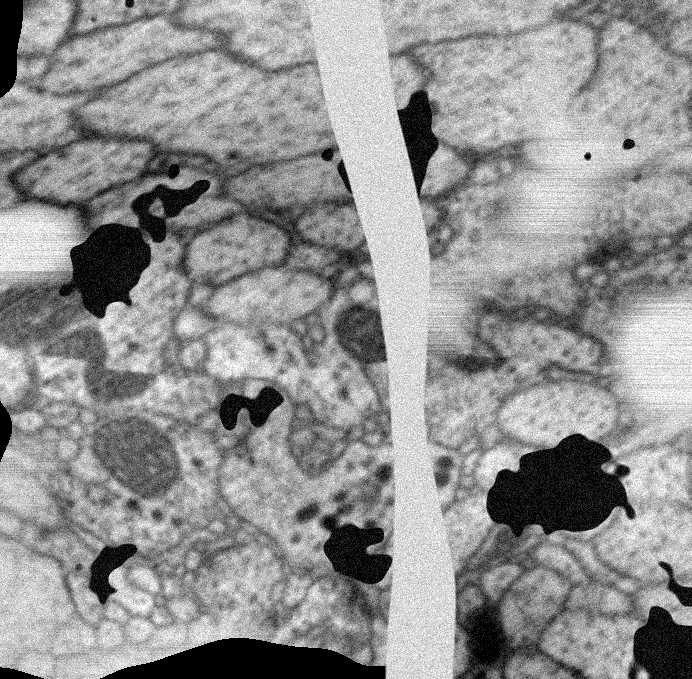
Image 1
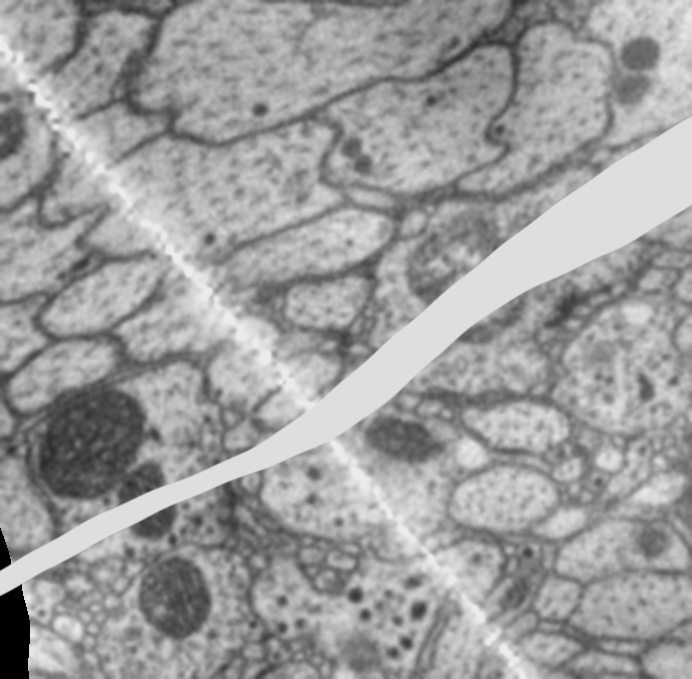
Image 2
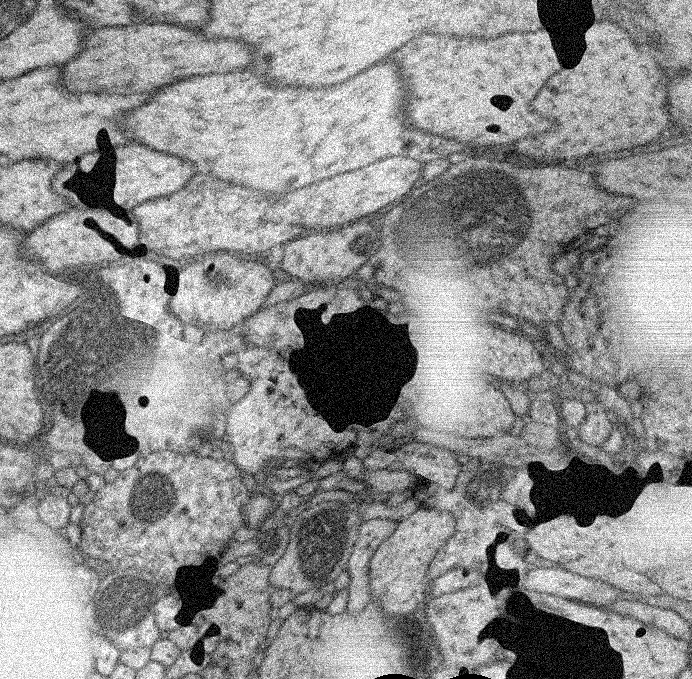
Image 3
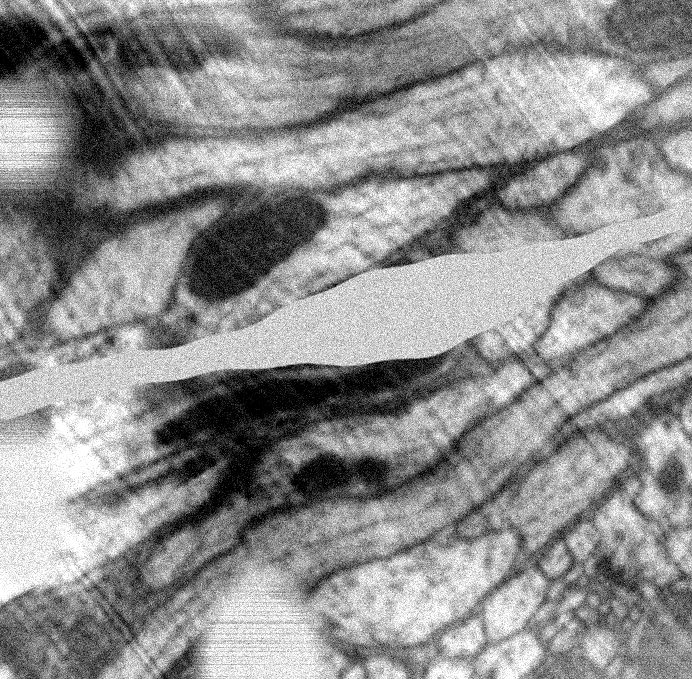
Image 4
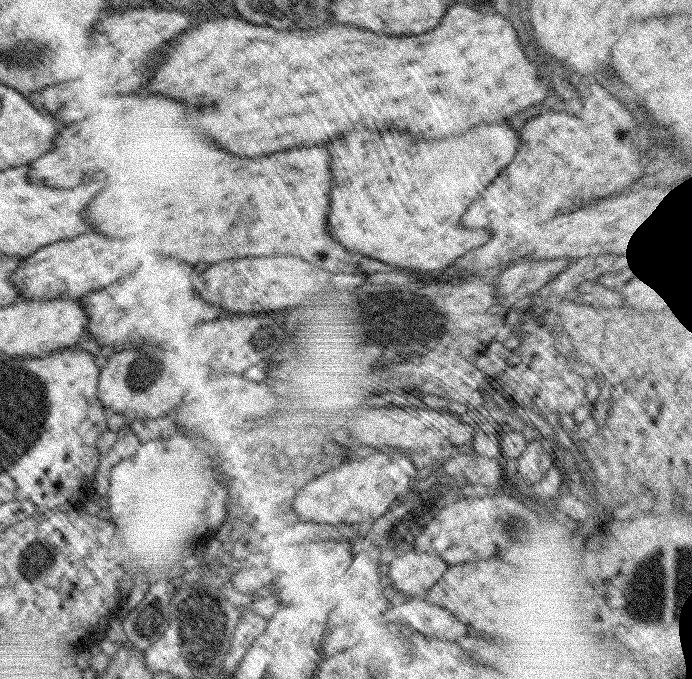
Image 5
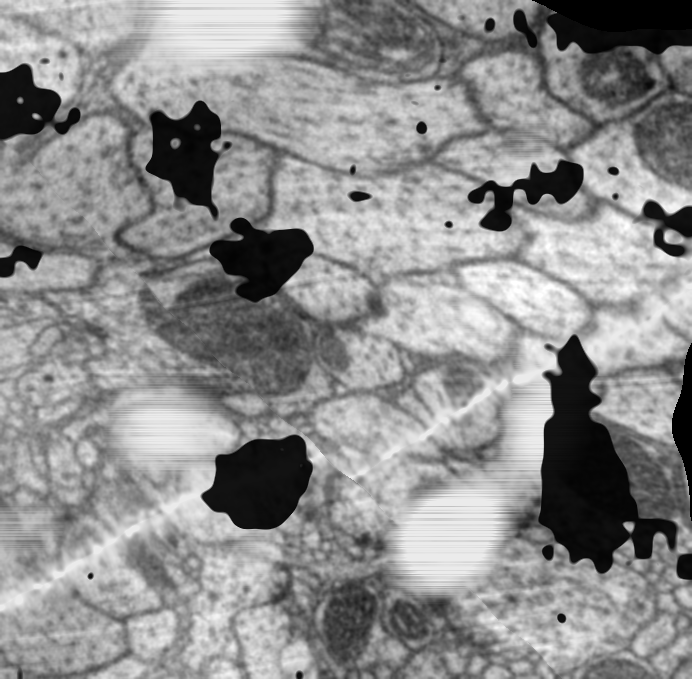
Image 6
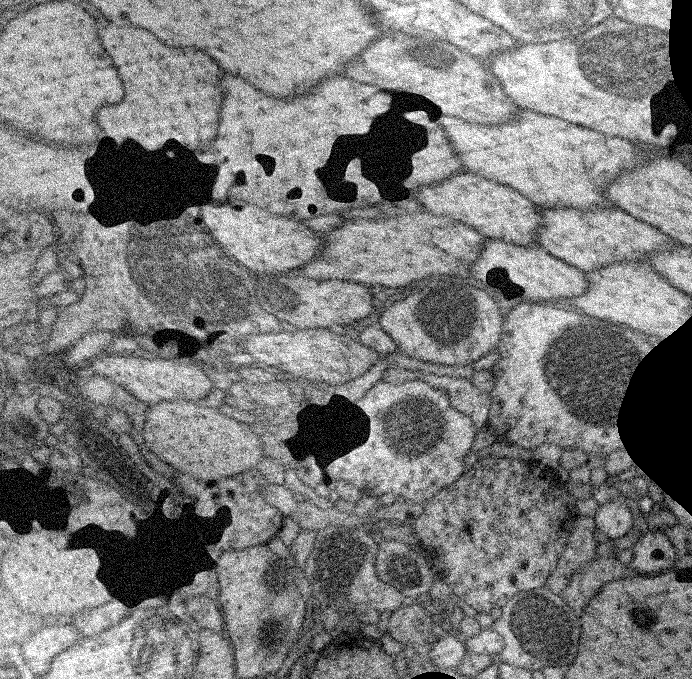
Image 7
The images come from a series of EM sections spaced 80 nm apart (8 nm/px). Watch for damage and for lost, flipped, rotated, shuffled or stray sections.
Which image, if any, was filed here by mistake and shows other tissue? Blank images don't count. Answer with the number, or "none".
4

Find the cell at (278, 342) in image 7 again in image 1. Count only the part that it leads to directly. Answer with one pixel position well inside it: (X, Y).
(274, 295)

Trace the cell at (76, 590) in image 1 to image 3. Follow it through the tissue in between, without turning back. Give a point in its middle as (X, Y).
(105, 657)

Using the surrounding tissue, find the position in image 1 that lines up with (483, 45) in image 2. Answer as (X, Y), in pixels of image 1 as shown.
(578, 21)

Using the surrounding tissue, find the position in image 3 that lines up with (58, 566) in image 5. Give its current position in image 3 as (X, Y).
(174, 502)

